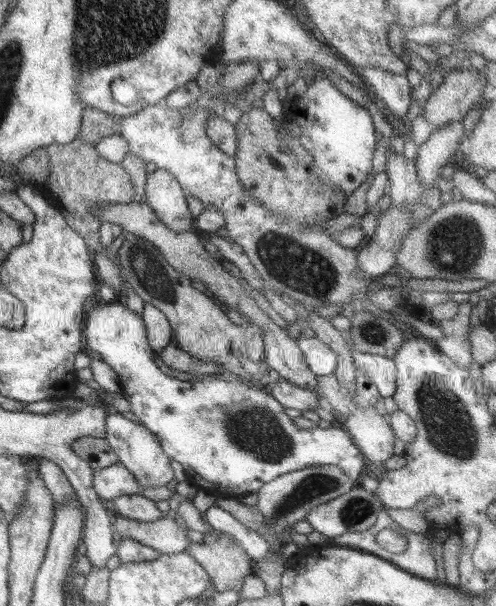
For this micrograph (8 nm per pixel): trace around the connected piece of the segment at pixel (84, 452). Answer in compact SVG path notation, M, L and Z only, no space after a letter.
M82 436L78 440L74 440L72 448L74 453L77 453L84 461L87 461L94 471L119 461L118 456L114 453L106 438Z

